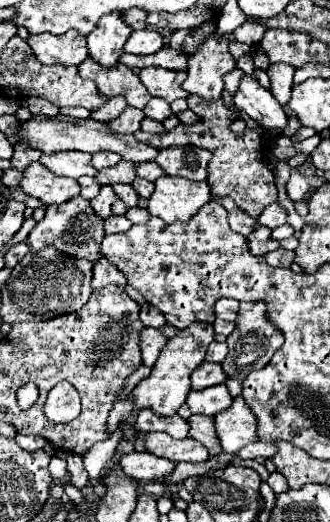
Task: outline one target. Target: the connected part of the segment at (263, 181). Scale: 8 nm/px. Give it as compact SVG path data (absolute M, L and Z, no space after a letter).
M189 95L187 97L189 109L199 117L197 123L193 125L177 125L171 131L153 135L153 133L143 133L137 131L135 137L147 145L153 145L157 149L167 149L167 147L181 147L181 145L195 145L203 147L213 153L213 157L208 164L207 182L211 187L211 195L215 197L231 197L237 207L247 211L251 217L257 217L267 205L277 201L277 187L275 187L275 175L273 171L265 165L265 137L277 137L277 129L265 129L265 127L255 127L249 129L245 127L243 135L235 135L231 131L231 123L235 119L241 119L241 109L235 105L225 105L223 99L217 101L201 101L199 97Z

